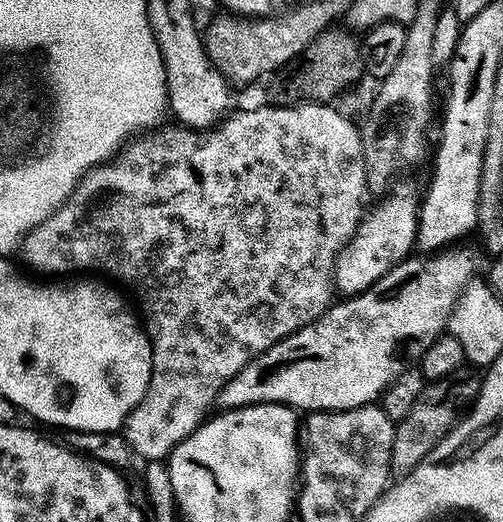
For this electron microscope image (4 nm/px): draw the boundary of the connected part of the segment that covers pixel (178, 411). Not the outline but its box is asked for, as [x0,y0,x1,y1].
[18,103,370,460]

